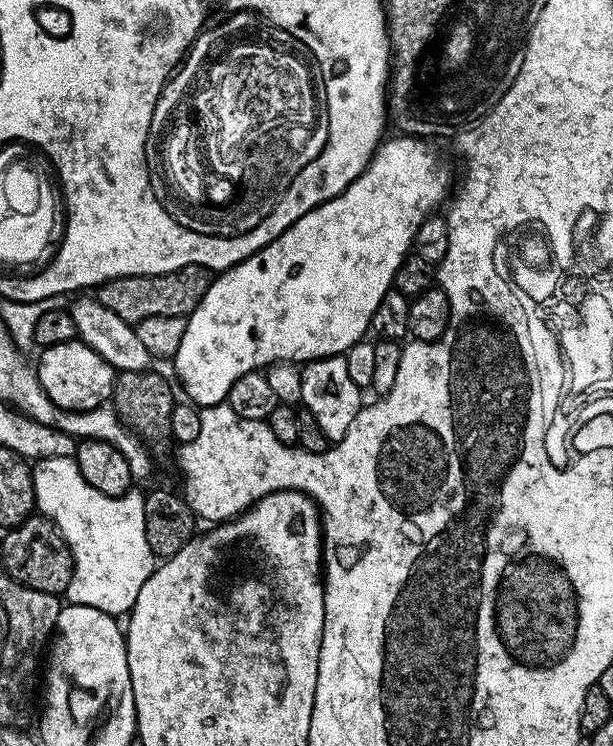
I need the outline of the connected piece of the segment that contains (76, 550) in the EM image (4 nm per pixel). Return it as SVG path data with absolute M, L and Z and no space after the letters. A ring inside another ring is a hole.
M75 457L40 459L31 469L37 511L52 521L71 551L72 574L65 599L71 604L92 606L115 616L127 615L156 565L156 557L146 540L145 495L136 488L121 496L102 494L82 477Z

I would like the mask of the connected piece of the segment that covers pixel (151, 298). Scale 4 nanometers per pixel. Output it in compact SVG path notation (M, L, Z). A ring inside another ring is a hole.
M191 264L173 272L150 274L149 276L119 276L108 280L95 289L94 298L106 306L106 310L118 314L127 324L136 325L146 318L166 318L167 316L191 316L198 302L212 285L214 273L211 268Z

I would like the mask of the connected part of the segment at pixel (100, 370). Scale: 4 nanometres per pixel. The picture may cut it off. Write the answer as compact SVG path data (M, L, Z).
M78 338L43 349L39 355L40 385L59 408L64 408L68 412L85 412L91 408L101 407L111 397L114 383L113 368Z

